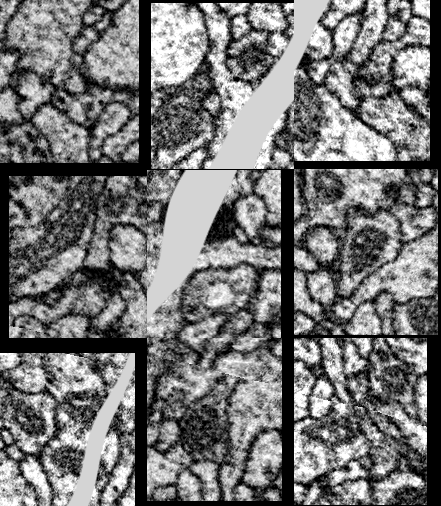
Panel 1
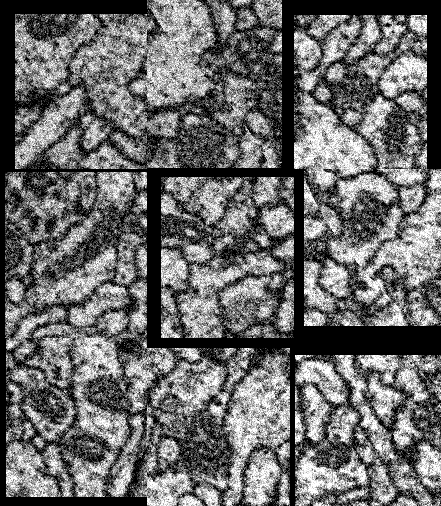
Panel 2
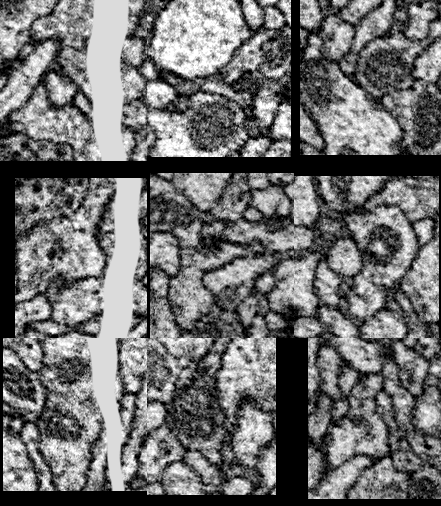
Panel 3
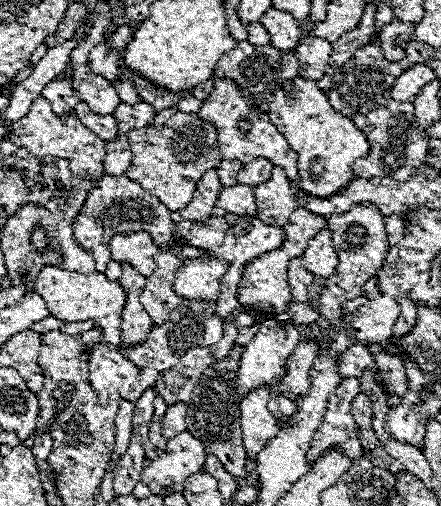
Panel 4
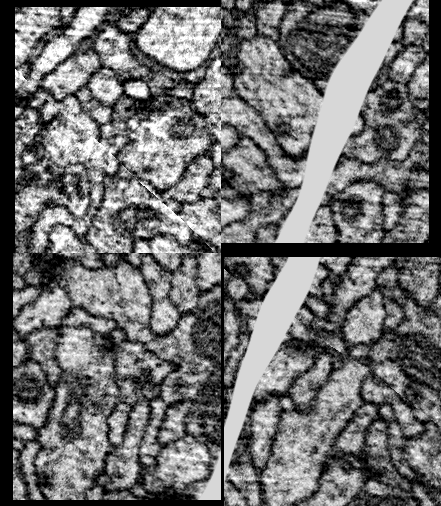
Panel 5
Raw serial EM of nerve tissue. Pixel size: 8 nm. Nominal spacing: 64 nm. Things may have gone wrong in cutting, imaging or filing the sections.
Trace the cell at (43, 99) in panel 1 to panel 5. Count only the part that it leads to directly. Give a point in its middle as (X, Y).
(72, 75)

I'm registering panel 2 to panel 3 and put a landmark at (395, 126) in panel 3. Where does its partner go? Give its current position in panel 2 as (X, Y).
(355, 142)

